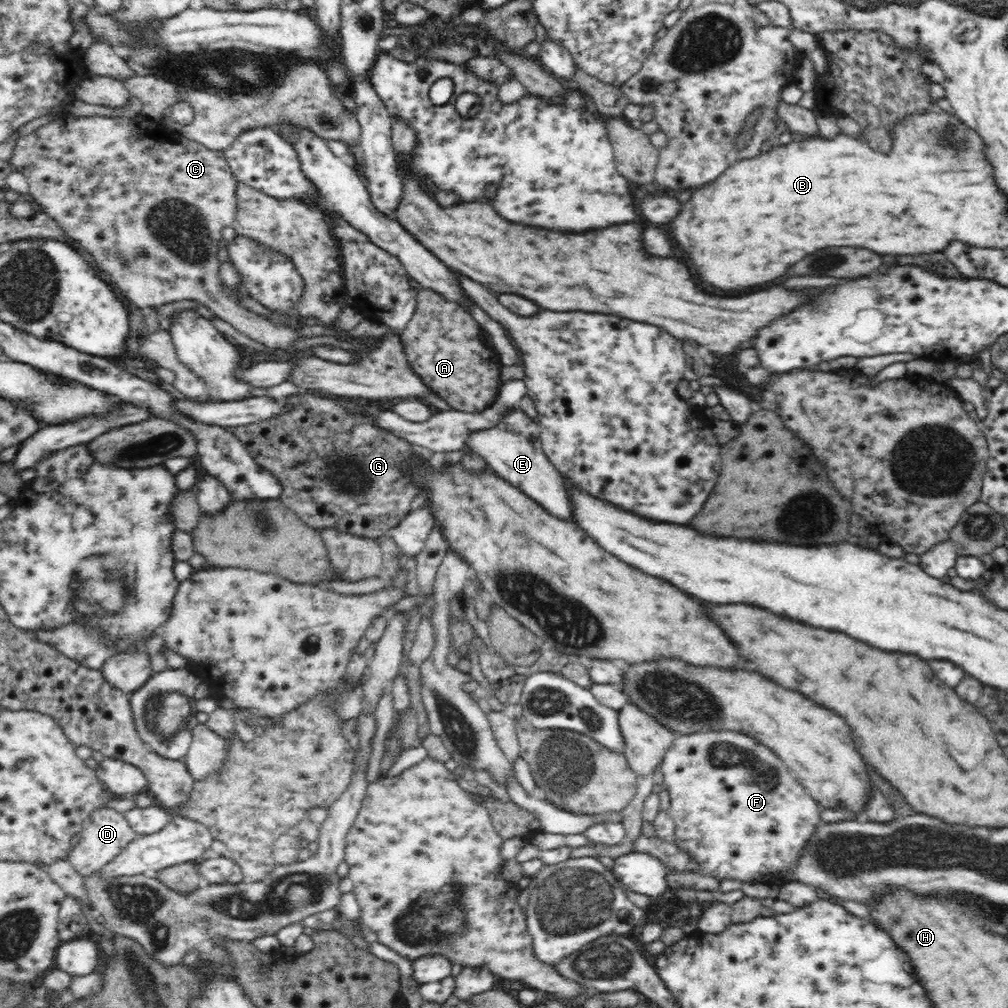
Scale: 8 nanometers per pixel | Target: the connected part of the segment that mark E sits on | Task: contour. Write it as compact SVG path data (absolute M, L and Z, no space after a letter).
M516 406L508 416L503 416L496 426L472 432L466 440L466 446L478 453L478 456L486 461L489 468L500 478L518 487L548 514L568 522L575 522L566 483L543 451L539 437L540 429L539 423L534 423L519 406Z

